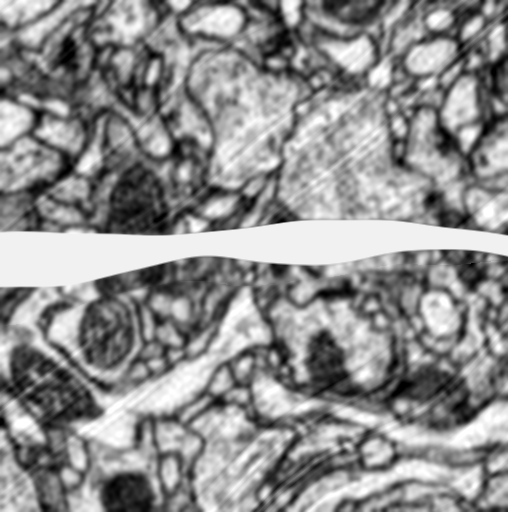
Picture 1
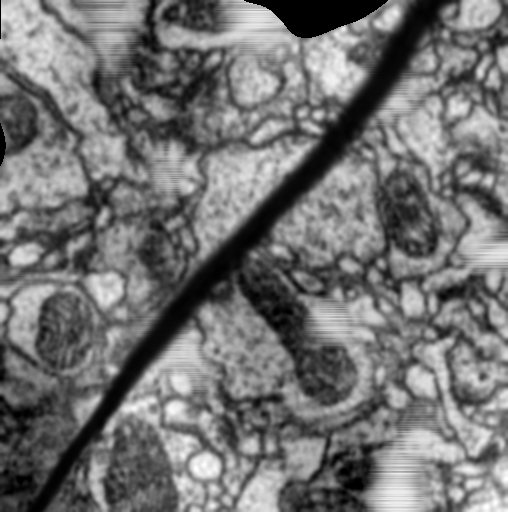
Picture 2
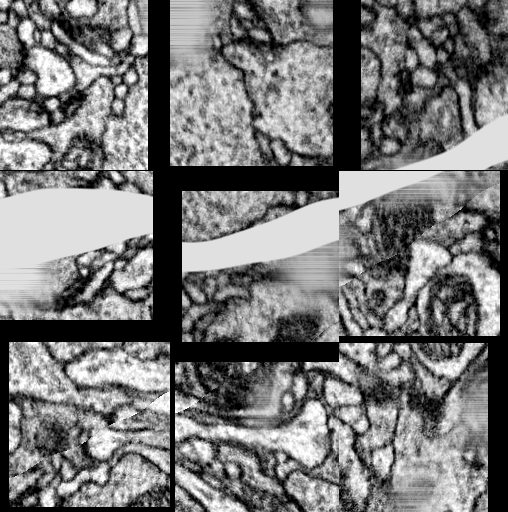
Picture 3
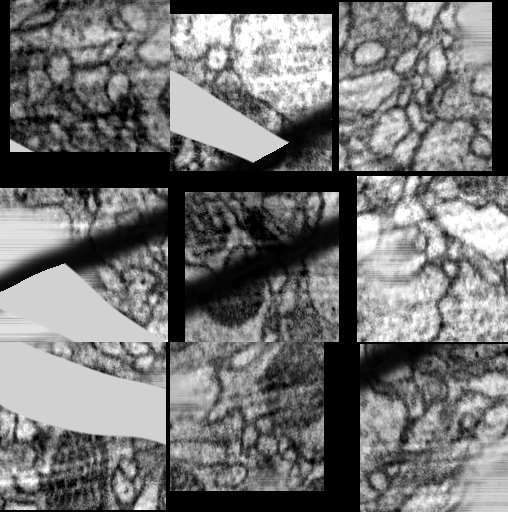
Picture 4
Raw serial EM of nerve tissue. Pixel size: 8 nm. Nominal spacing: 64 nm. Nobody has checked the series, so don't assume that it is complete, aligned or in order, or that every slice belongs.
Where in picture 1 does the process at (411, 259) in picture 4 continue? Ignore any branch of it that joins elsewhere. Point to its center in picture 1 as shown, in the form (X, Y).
(277, 63)

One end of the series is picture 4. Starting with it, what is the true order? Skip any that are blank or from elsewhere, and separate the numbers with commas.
4, 1, 3, 2

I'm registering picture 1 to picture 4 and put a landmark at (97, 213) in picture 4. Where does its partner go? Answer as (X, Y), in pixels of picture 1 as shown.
(470, 178)

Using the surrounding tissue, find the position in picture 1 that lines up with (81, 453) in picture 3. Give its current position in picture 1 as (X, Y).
(498, 492)

